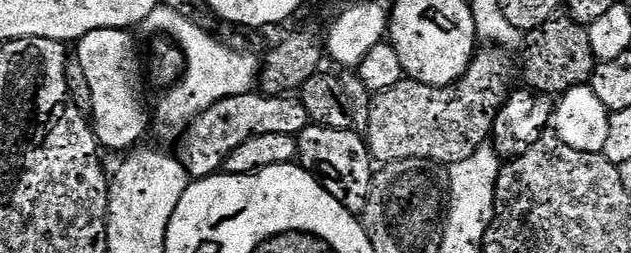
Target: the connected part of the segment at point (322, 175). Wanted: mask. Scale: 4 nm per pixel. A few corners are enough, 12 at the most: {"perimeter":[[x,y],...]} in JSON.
{"perimeter":[[310,123],[306,168],[349,212],[364,213],[374,157],[357,130]]}

